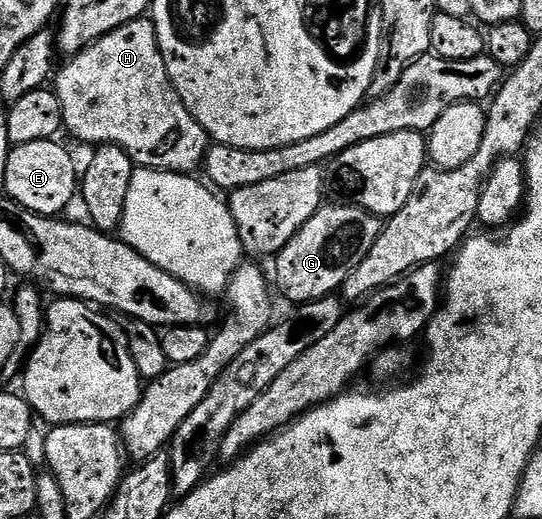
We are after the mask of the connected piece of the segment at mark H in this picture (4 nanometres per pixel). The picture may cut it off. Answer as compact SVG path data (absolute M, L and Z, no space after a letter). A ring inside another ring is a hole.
M149 18L133 19L131 23L126 23L122 27L108 33L104 37L100 37L95 43L84 48L82 52L65 60L66 64L59 66L56 71L56 79L58 75L58 87L56 86L56 94L60 105L62 106L62 122L65 130L71 131L76 138L82 143L94 143L93 145L105 145L114 143L117 147L122 147L134 160L139 167L154 167L157 171L176 171L179 173L194 173L203 166L206 152L208 150L208 136L206 131L195 121L190 115L190 111L182 104L182 98L179 97L174 86L170 84L168 77L168 69L164 57L160 53L160 45L156 37L156 29L153 22Z

